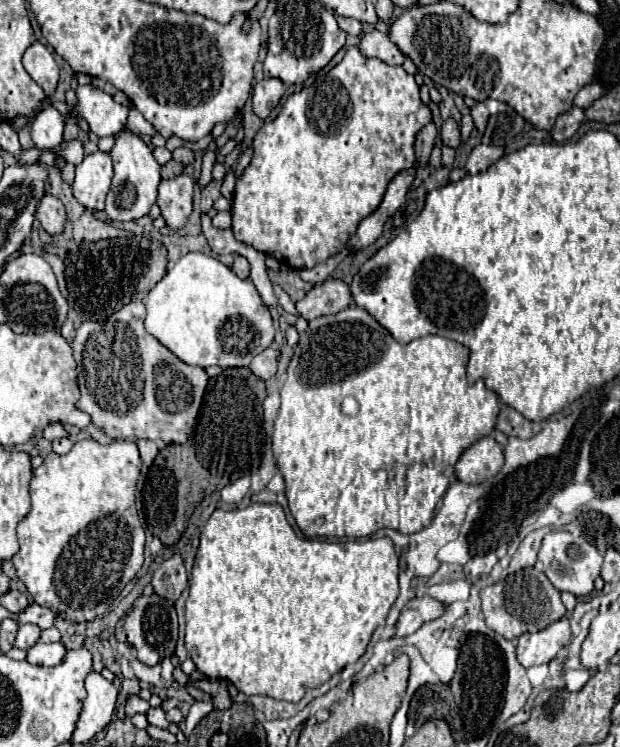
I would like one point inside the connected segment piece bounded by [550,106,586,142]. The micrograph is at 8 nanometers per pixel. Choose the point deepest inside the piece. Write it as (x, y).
(566, 126)

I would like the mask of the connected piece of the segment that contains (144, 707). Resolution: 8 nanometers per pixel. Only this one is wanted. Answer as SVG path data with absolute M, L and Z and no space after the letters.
M130 696L130 698L126 700L126 716L128 716L128 718L130 718L130 716L134 716L136 712L146 714L146 712L148 712L148 708L150 708L150 704L148 704L146 700L138 698L138 696Z

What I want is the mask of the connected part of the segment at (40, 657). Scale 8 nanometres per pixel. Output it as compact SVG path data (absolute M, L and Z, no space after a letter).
M36 642L30 650L26 660L34 666L56 666L60 664L60 660L64 658L66 648L58 642L58 644L44 644L44 642Z

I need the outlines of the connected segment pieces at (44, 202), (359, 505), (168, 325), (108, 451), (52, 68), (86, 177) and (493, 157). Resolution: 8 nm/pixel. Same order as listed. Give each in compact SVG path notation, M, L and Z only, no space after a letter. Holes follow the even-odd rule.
M46 194L40 200L40 206L36 210L36 218L40 220L42 228L50 236L60 236L64 230L64 224L66 224L66 208L58 198Z
M348 306L338 314L332 316L320 316L308 322L308 328L300 334L300 342L296 346L290 366L288 366L288 378L280 390L280 410L278 418L274 422L274 434L272 434L272 450L274 458L278 464L280 474L284 476L286 482L286 498L290 512L300 528L300 532L308 538L314 536L338 536L338 538L362 538L378 532L380 528L392 528L402 534L412 534L418 532L420 528L428 526L438 502L442 500L444 492L450 486L450 478L444 472L454 472L454 464L468 448L468 444L476 442L482 436L488 436L494 430L496 416L498 416L498 396L490 390L486 390L484 382L468 384L466 380L466 362L468 362L468 348L462 344L442 338L442 336L426 336L420 340L414 340L410 344L398 344L392 334L376 322L374 316L370 316L364 308L360 306ZM350 394L358 400L360 410L358 414L344 416L340 412L340 400Z
M200 252L182 256L144 298L146 330L190 366L248 366L274 340L274 324L252 280L240 280L220 260Z
M88 438L76 442L64 456L50 452L42 466L34 470L30 482L32 508L18 524L16 532L20 550L14 554L12 564L36 604L64 616L70 624L86 624L104 614L120 596L124 586L136 576L144 562L146 542L134 504L141 465L138 448L132 440L116 440L102 446Z
M34 42L26 52L24 52L24 68L32 76L32 80L48 94L54 94L56 84L58 84L58 64L52 56L52 52L40 44Z
M98 150L94 154L88 154L76 166L72 194L86 210L104 210L110 180L112 180L112 160L108 154Z
M476 146L470 156L468 156L468 162L466 162L466 172L468 174L476 174L476 172L484 172L492 162L496 162L500 156L504 154L504 148L500 146Z

